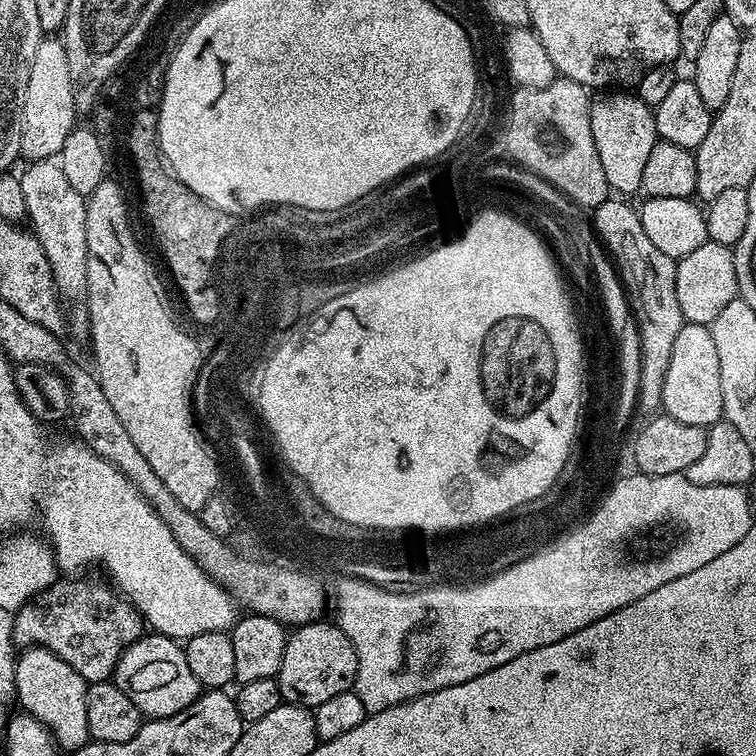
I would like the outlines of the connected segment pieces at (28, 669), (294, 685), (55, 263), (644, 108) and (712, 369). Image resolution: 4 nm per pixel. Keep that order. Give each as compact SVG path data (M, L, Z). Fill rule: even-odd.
M30 647L23 649L16 658L16 698L19 707L27 715L42 722L48 728L65 753L71 754L75 748L89 743L88 723L86 722L86 694L88 681L74 670L74 666L66 666L58 654L45 648Z
M324 623L299 625L289 635L278 677L281 701L314 710L337 694L353 691L358 674L358 658L354 646L336 623Z
M55 159L33 160L18 179L22 186L22 198L26 198L26 220L38 238L46 258L50 262L56 290L65 301L76 300L88 290L88 247L86 246L86 197L70 186L66 174L62 174Z
M616 90L611 94L604 94L601 100L593 99L591 101L592 109L590 110L590 130L594 134L594 146L598 146L598 158L602 162L602 171L606 174L606 182L608 183L609 189L616 194L628 194L624 192L637 192L641 191L640 183L642 182L642 169L646 166L646 158L650 158L650 150L654 150L656 141L658 139L656 135L656 117L654 115L653 109L649 108L647 104L640 101L640 97L635 94L629 94L627 96L627 91Z
M685 322L682 330L678 330L678 338L674 338L674 351L670 354L670 367L666 369L666 382L662 382L660 403L670 418L686 422L686 426L707 429L722 419L724 411L718 353L709 325Z

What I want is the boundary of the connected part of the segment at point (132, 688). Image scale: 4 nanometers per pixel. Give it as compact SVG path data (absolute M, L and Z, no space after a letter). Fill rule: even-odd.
M145 634L125 650L116 667L114 683L148 718L173 716L186 710L202 691L198 678L190 670L190 662L186 662L183 647L169 636L159 634Z

